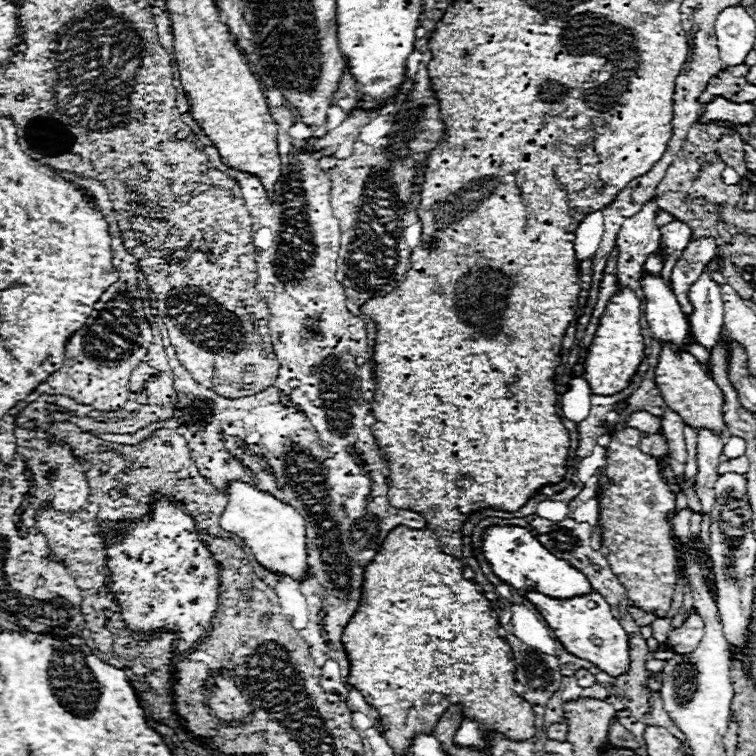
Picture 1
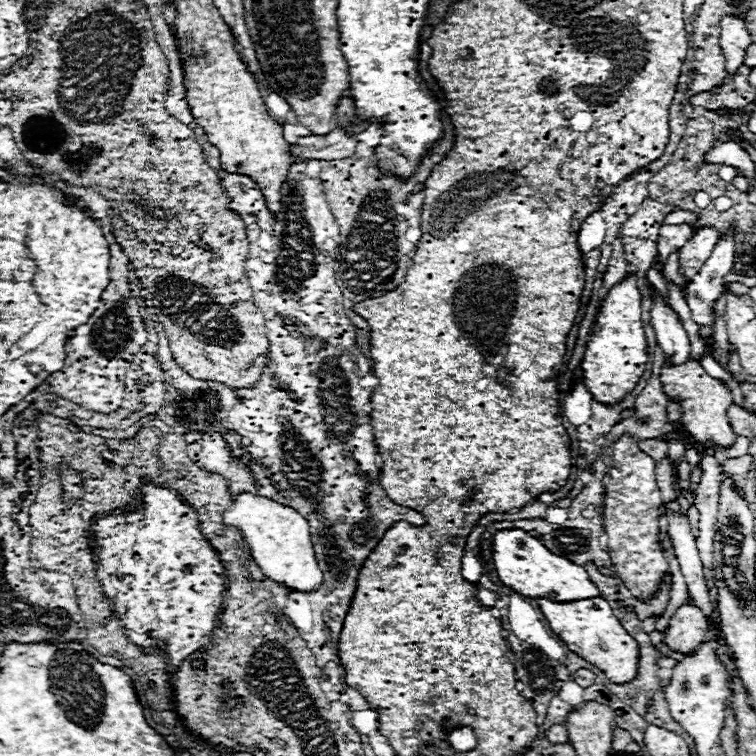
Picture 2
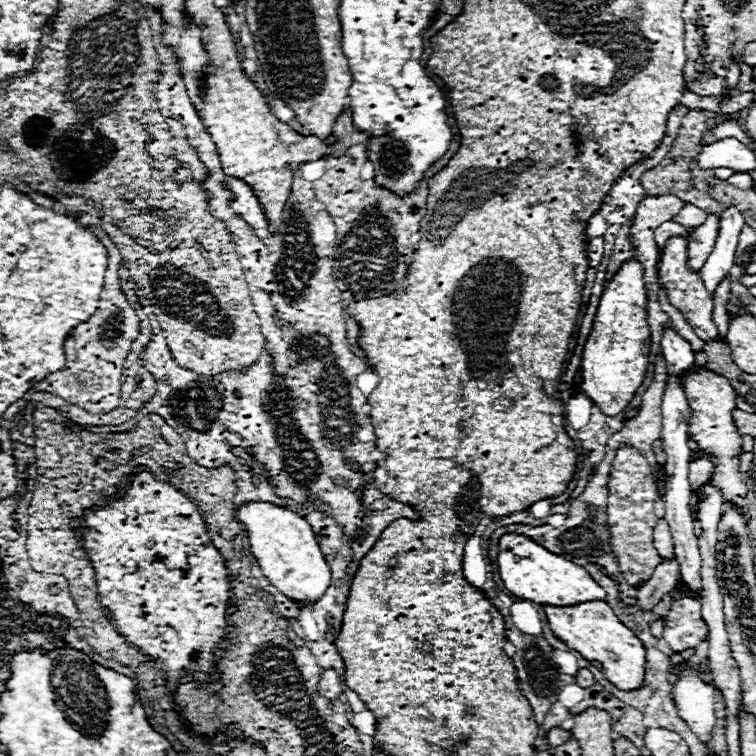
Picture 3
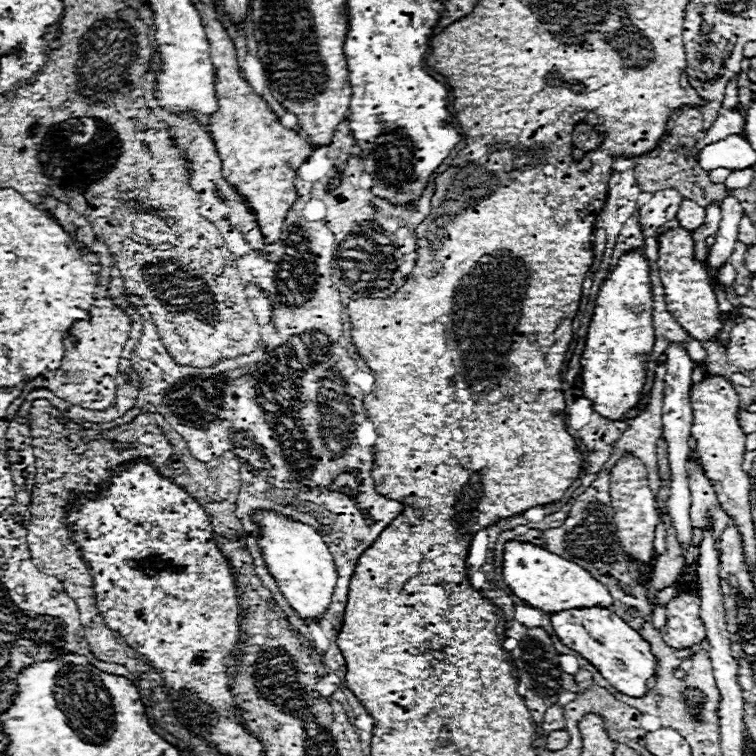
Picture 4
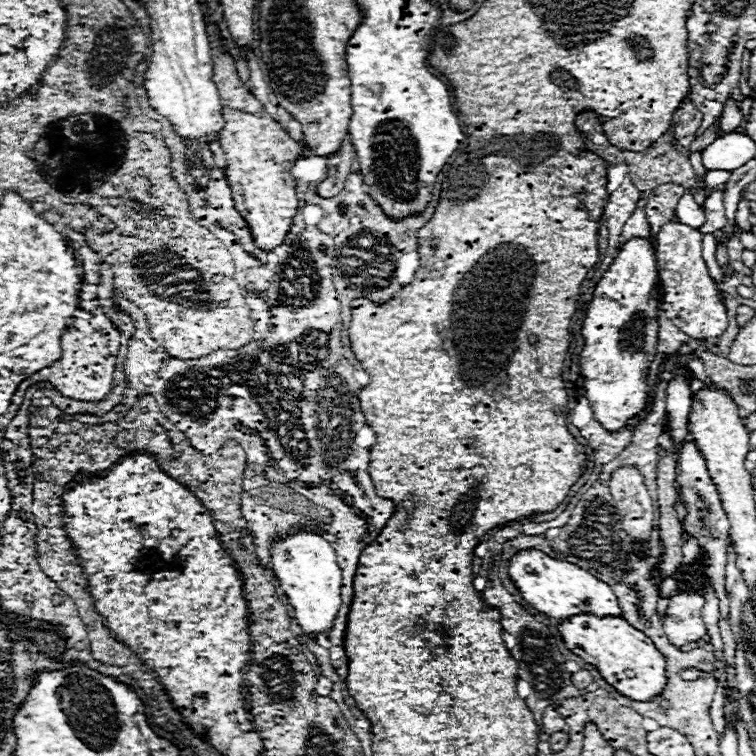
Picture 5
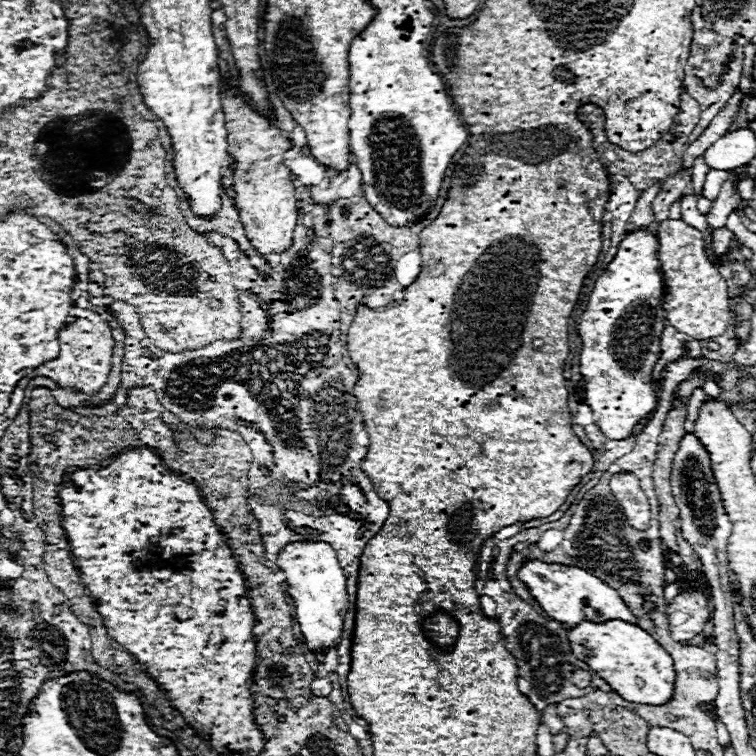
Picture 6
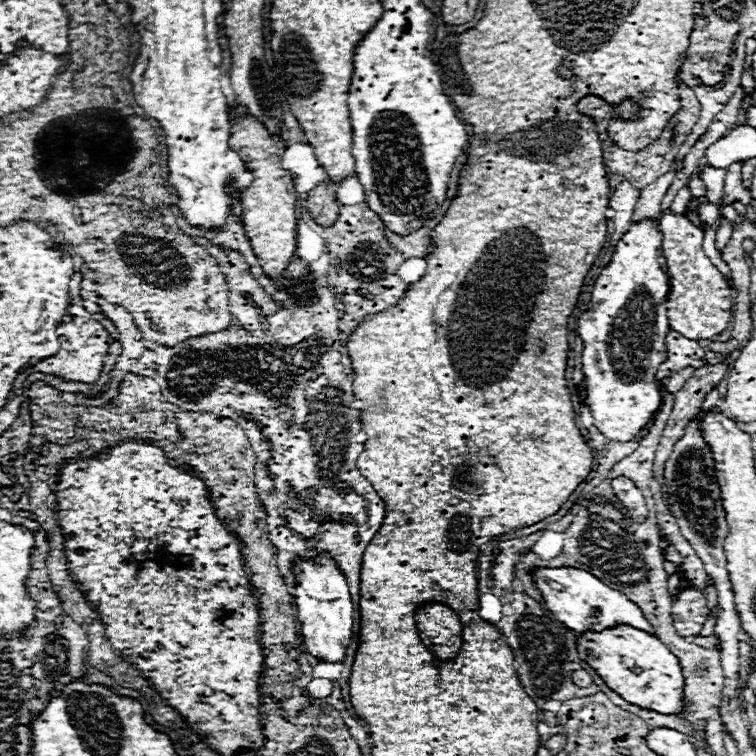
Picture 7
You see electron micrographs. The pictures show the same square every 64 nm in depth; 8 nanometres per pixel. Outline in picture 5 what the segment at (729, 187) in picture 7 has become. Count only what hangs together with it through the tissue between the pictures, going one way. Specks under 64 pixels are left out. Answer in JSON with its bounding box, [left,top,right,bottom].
[698,190,726,234]

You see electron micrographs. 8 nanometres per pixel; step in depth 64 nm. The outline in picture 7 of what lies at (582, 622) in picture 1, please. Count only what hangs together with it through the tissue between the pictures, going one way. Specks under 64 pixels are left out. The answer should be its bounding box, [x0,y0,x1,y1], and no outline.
[578,626,684,714]

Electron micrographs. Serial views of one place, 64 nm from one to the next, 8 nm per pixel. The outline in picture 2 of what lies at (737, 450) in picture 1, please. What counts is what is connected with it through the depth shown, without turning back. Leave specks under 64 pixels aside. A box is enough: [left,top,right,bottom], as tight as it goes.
[726,436,750,458]

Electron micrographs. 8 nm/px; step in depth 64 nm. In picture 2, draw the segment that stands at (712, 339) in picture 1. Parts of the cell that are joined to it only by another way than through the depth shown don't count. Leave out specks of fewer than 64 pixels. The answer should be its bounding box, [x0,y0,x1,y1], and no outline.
[688,228,734,324]

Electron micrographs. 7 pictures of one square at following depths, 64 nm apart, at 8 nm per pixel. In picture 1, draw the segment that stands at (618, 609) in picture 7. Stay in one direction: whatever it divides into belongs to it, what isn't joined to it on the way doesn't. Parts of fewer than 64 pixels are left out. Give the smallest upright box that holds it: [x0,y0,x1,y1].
[482,526,592,598]

